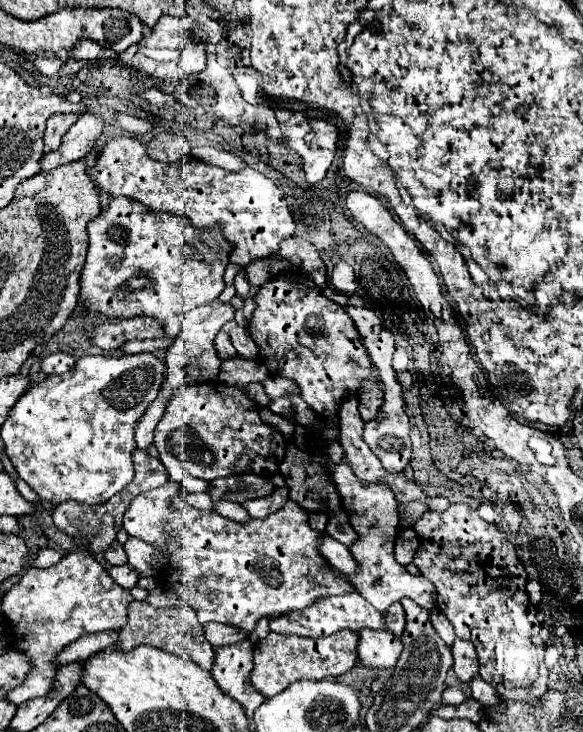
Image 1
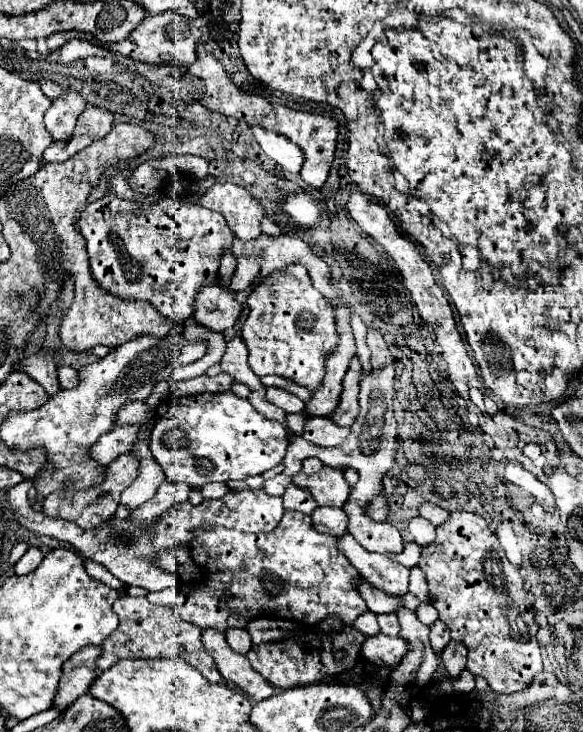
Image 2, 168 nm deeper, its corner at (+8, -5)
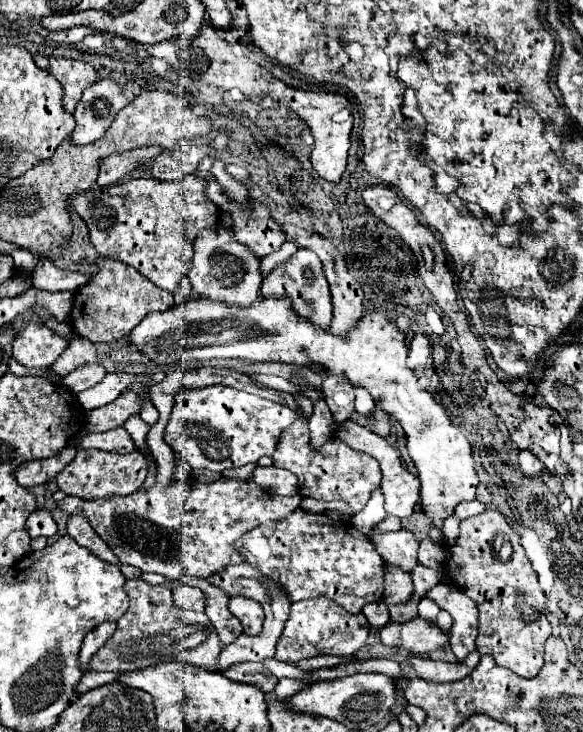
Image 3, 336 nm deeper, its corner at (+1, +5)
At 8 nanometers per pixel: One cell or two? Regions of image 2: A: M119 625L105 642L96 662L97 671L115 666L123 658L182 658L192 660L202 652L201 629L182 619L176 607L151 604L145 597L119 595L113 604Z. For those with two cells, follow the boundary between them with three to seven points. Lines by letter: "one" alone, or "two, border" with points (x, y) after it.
A: one

